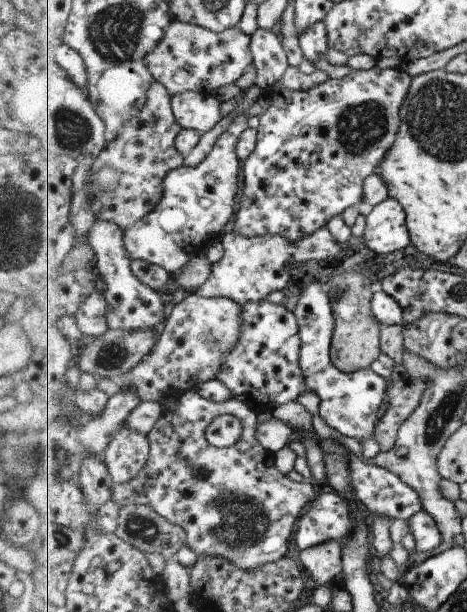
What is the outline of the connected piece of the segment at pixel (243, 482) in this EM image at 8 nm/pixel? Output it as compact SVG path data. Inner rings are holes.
M195 391L186 392L179 398L179 402L176 409L164 411L161 420L148 434L150 457L145 468L128 483L115 484L111 499L117 508L126 504L150 506L169 522L184 528L189 536L191 549L199 557L221 557L244 571L279 562L289 550L295 524L302 517L301 512L311 500L315 500L315 488L309 481L291 480L277 468L276 455L267 450L256 437L258 412L248 403L237 399L218 403ZM220 415L235 415L243 421L243 436L231 448L217 448L207 438L211 418Z

